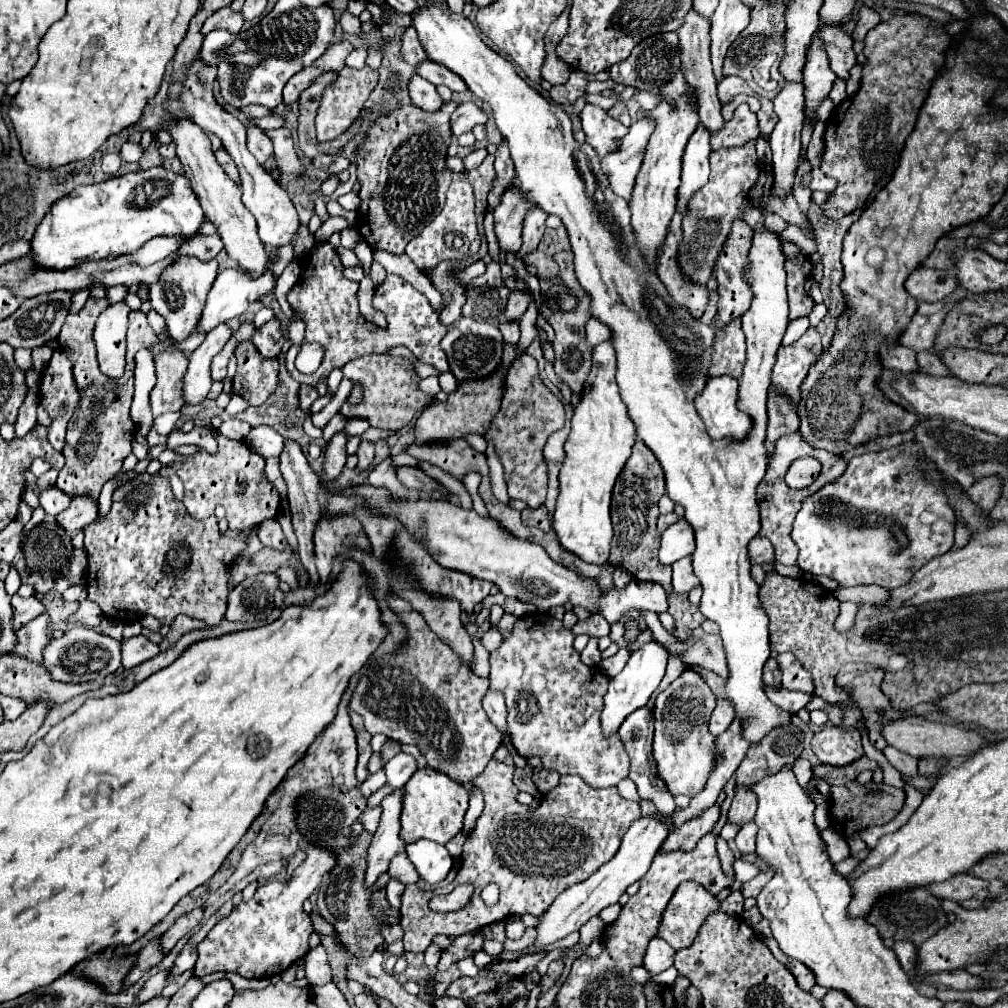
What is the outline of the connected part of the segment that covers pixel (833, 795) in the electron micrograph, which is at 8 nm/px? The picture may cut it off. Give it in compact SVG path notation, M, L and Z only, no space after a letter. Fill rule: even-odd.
M856 780L848 782L846 786L830 786L830 802L828 802L828 816L830 816L830 822L832 824L838 824L838 826L832 826L838 834L842 834L844 838L850 838L870 826L882 826L882 824L888 824L898 812L900 808L904 806L904 790L900 788L894 788L894 786L888 786L884 782L866 782L866 784L860 784Z

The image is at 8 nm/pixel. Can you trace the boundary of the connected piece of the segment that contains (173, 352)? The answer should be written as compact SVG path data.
M160 340L150 348L156 356L156 376L158 382L150 394L152 414L160 416L164 412L174 412L182 408L182 374L188 366L188 356L176 348L172 340Z

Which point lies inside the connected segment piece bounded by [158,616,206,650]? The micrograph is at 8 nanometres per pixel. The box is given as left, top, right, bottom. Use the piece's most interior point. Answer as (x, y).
(182, 624)

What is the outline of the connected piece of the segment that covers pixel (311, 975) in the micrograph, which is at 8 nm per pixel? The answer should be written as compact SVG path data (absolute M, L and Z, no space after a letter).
M322 946L310 950L306 954L306 980L312 986L324 986L332 982L332 970L326 960L326 950Z

